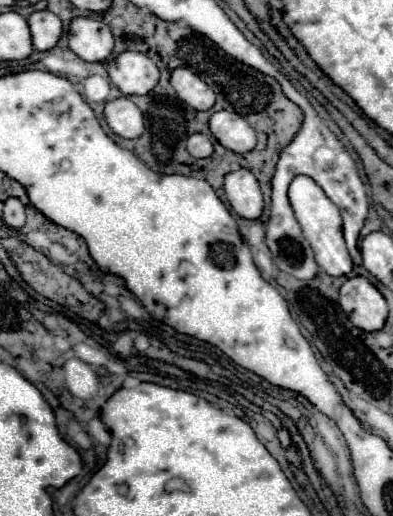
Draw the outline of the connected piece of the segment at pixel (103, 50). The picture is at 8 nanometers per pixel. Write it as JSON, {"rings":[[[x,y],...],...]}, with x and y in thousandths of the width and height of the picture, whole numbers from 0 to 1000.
{"rings":[[[191,33],[176,48],[176,95],[216,118],[267,118],[288,95],[282,56],[262,41]]]}

